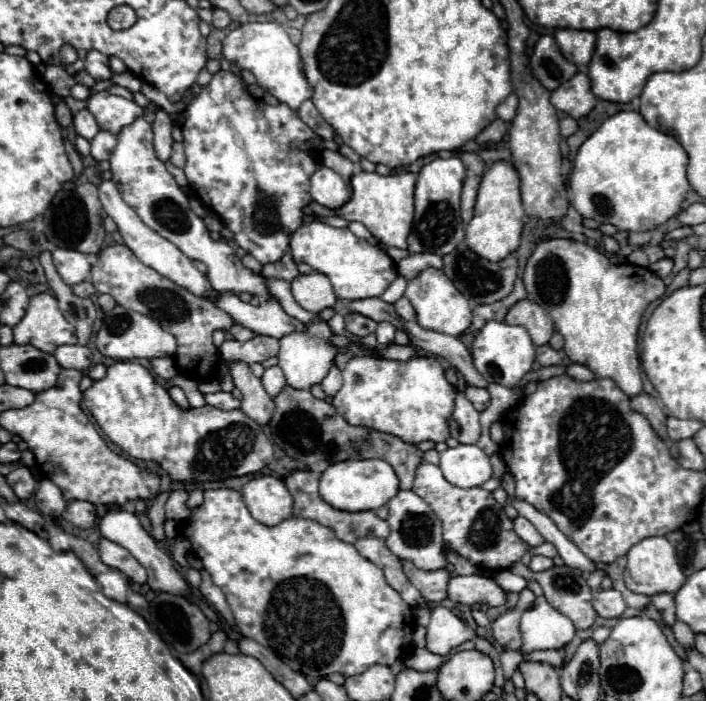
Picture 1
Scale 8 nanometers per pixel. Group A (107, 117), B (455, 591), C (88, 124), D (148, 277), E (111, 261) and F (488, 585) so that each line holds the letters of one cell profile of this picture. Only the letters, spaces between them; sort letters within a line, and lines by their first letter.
A
B F
C
D E

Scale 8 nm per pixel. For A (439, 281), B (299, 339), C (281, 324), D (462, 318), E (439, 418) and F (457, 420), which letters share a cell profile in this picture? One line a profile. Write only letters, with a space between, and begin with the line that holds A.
A D
B
C
E
F

